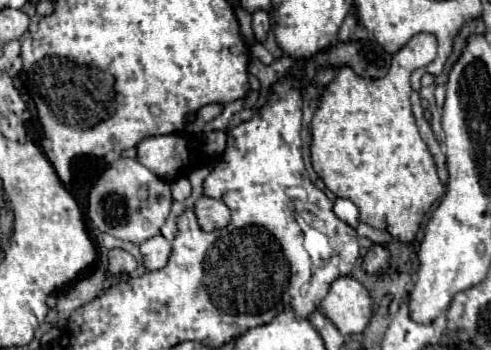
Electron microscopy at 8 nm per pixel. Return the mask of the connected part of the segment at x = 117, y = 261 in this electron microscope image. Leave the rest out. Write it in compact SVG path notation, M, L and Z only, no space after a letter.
M111 249L109 251L109 267L107 273L111 277L115 275L123 275L123 273L133 273L137 269L137 261L131 253L123 251L123 249Z

